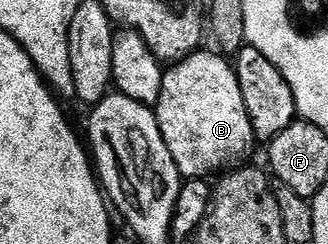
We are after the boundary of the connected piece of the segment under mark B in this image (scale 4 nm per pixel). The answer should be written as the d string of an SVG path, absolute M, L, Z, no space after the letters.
M199 50L190 57L171 65L165 71L161 97L155 107L155 116L158 119L161 133L164 134L165 144L183 179L186 180L205 179L221 169L226 172L241 167L247 161L245 159L251 154L257 139L252 130L247 106L244 105L237 69L227 57L206 51Z

